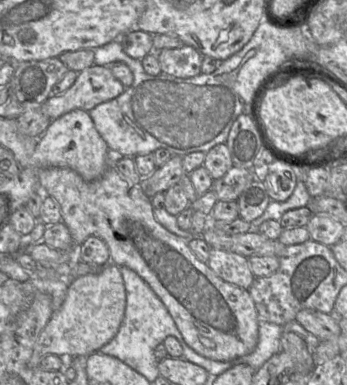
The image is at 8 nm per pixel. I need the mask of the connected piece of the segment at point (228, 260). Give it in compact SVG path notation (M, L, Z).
M210 248L208 266L224 281L249 289L256 278L248 258L226 250Z

